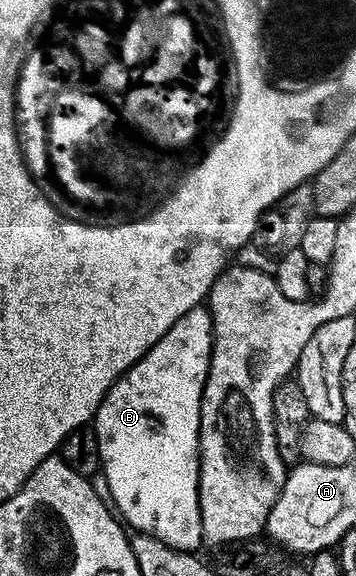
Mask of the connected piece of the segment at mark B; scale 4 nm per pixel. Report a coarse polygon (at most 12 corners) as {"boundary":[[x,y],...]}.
{"boundary":[[212,315],[104,394],[100,465],[133,532],[195,552]]}

